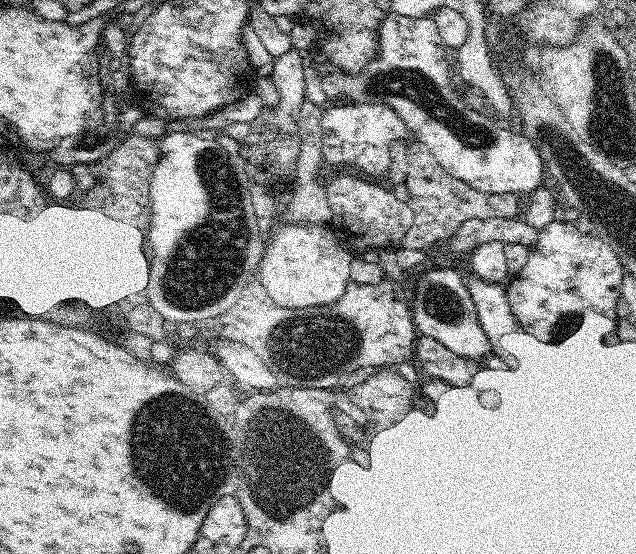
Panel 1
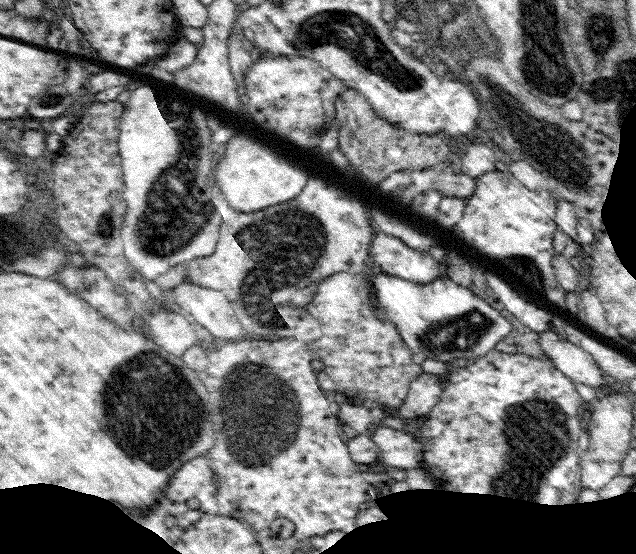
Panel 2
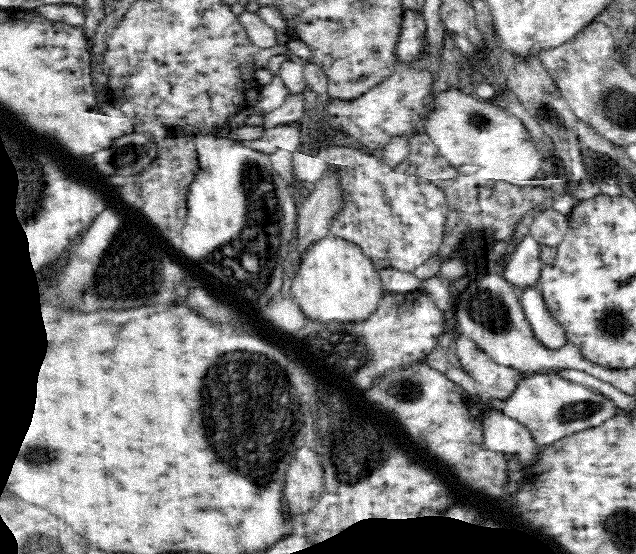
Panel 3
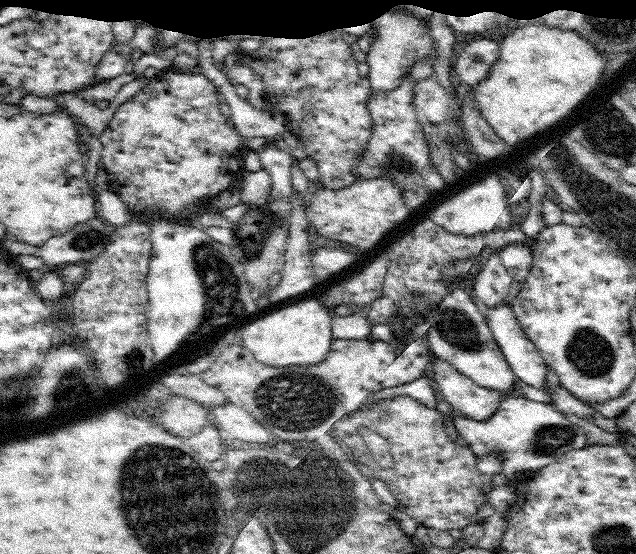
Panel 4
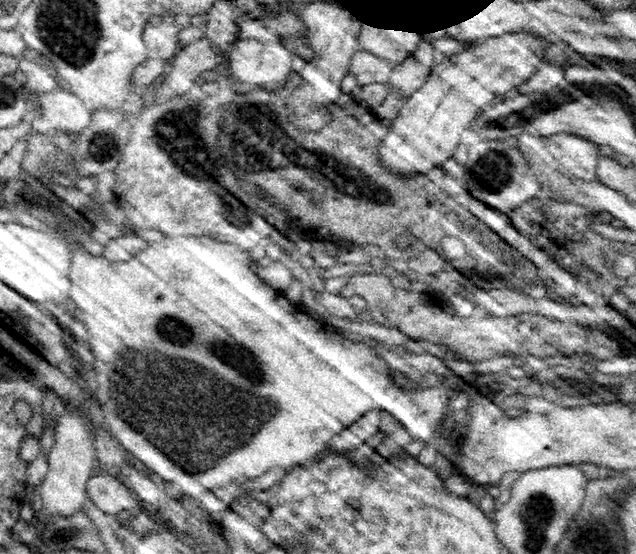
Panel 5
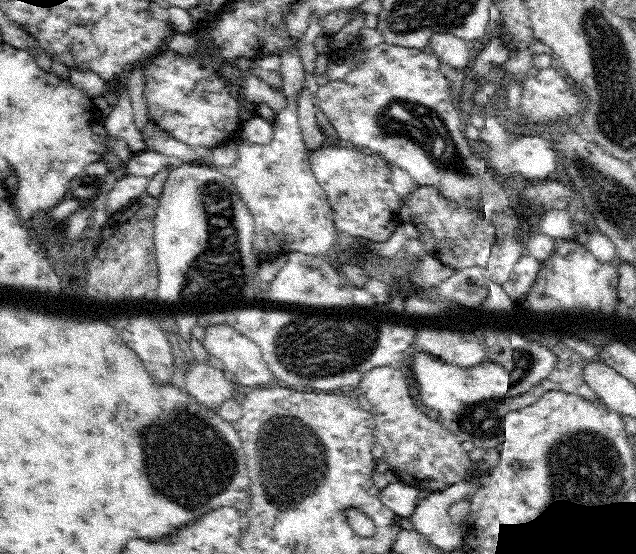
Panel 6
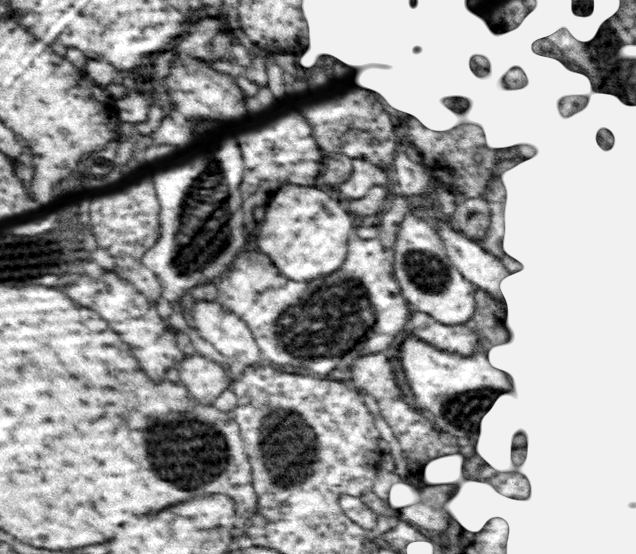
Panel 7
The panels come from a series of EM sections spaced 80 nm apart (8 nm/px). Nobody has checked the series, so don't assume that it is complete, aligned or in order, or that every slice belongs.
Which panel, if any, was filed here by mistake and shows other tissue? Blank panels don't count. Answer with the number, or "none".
5

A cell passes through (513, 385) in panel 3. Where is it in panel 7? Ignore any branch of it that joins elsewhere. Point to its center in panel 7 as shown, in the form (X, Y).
(462, 341)

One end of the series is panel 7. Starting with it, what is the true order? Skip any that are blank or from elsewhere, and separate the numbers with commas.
7, 6, 2, 1, 4, 3

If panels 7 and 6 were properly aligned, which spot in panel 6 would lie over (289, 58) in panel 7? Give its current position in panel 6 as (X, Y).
(276, 63)

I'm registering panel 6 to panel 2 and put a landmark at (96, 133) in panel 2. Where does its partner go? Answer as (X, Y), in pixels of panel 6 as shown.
(128, 220)

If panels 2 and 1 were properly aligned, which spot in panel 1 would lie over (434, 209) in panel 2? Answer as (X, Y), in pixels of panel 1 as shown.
(506, 255)

